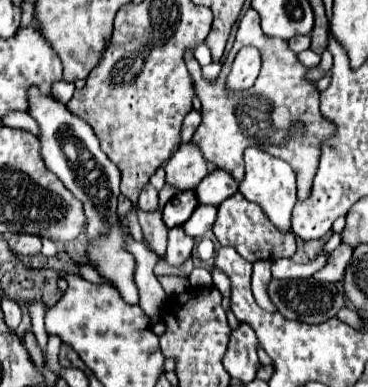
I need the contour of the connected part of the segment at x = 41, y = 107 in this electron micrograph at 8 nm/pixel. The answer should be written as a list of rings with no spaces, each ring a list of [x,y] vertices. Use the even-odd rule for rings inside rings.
[[[31,85],[27,91],[29,107],[27,113],[39,125],[39,143],[41,157],[51,173],[55,173],[61,183],[83,203],[85,211],[85,233],[87,233],[87,259],[95,267],[101,279],[109,281],[123,297],[125,303],[139,303],[139,289],[135,285],[135,257],[125,249],[123,229],[117,215],[119,191],[119,169],[109,157],[101,151],[99,139],[93,129],[81,121],[69,107],[53,97],[43,95],[37,85]]]

